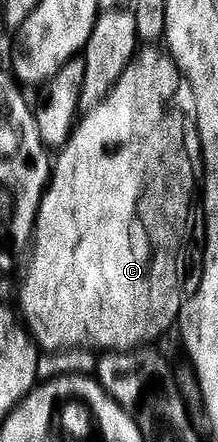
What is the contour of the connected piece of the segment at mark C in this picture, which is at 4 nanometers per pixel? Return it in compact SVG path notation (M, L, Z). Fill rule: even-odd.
M149 45L138 50L127 65L123 77L111 90L109 96L95 109L84 112L74 126L65 146L51 167L49 186L41 199L37 224L33 230L33 242L29 268L21 279L19 287L18 312L23 316L32 338L49 351L63 349L91 349L96 353L132 353L146 345L153 345L160 335L174 330L183 306L181 295L181 246L185 243L185 230L189 227L189 210L193 207L193 190L199 187L199 164L202 162L201 137L197 134L197 102L188 82L183 78L181 68L173 62L173 56L164 50L156 51Z

